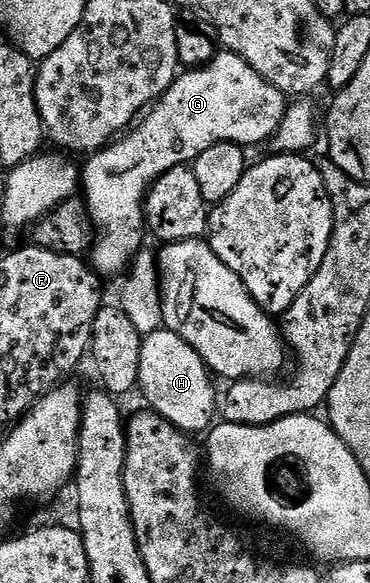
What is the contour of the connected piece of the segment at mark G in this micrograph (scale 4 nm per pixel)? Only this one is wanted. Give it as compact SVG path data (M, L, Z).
M218 52L205 66L178 73L167 92L153 103L148 113L124 137L98 150L88 159L90 162L83 166L83 197L89 208L89 221L95 231L91 242L92 269L101 276L120 275L142 253L141 241L147 238L145 196L155 179L176 166L189 166L199 155L207 152L207 148L220 142L234 142L242 148L257 146L260 142L268 143L283 120L286 105L286 95L263 80L263 76L259 76L259 72L255 72L255 68L251 68L251 64L247 64L247 60L238 54Z

